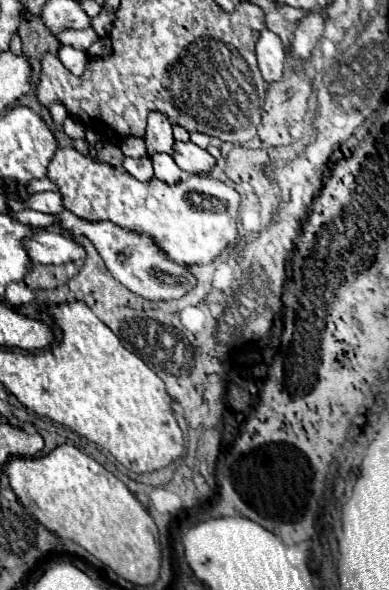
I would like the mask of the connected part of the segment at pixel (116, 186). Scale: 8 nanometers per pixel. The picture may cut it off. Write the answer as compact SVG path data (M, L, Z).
M58 149L48 179L62 195L64 209L86 221L112 221L122 229L148 233L172 261L178 265L204 265L214 261L234 239L240 195L222 181L204 175L186 175L176 185L168 185L156 177L142 183L128 171L118 171L108 163L96 163L80 151Z

